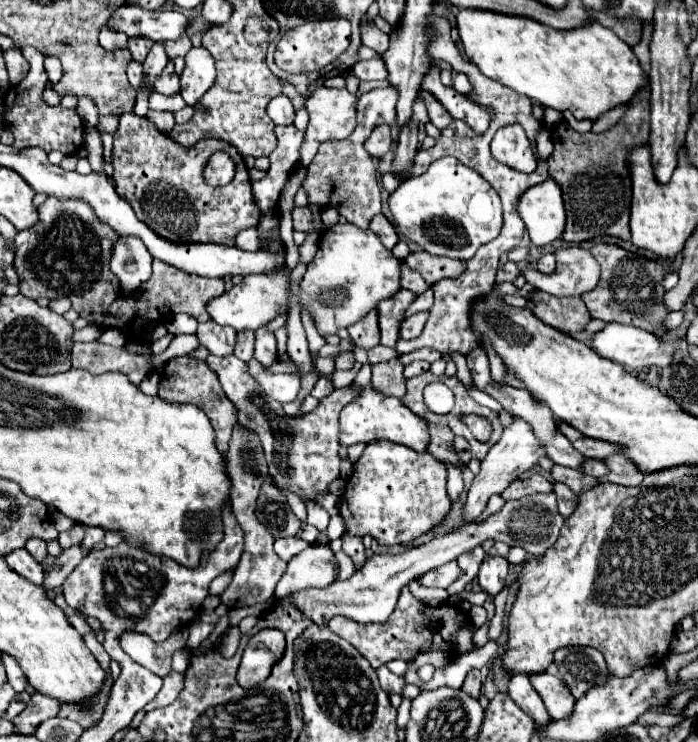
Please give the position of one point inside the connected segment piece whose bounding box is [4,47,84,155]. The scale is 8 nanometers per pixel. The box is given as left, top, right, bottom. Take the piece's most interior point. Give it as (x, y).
(34, 124)

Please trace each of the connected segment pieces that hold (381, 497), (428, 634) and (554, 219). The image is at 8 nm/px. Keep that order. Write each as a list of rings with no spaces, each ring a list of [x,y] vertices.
[[[390,441],[366,445],[354,463],[354,473],[346,483],[342,501],[346,503],[346,509],[342,509],[346,533],[358,537],[370,535],[380,545],[414,541],[440,525],[452,505],[446,493],[446,467],[432,459],[430,453],[416,453]]]
[[[408,587],[402,589],[398,605],[392,613],[392,617],[386,623],[372,623],[372,625],[360,625],[356,621],[350,621],[346,617],[334,617],[330,621],[332,633],[346,639],[358,653],[362,653],[364,659],[373,669],[385,665],[394,659],[408,661],[412,655],[442,649],[446,655],[452,655],[452,649],[456,649],[456,631],[464,627],[466,615],[454,607],[428,607],[422,601],[418,601]]]
[[[546,179],[540,185],[526,189],[516,203],[518,215],[526,225],[530,241],[536,247],[546,247],[564,233],[564,201],[556,181]]]

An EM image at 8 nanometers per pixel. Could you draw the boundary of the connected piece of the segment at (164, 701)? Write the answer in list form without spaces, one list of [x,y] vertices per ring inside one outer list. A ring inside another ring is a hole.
[[[176,671],[168,673],[168,675],[164,677],[164,687],[162,687],[160,693],[156,695],[156,699],[150,701],[150,703],[144,707],[144,711],[152,711],[152,709],[158,709],[158,707],[170,705],[170,703],[180,695],[182,687],[184,687],[184,675],[182,675],[182,673],[176,673]]]

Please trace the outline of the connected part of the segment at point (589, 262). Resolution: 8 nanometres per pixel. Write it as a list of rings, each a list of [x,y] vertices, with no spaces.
[[[562,247],[556,253],[556,271],[550,275],[530,273],[530,269],[522,269],[520,275],[534,285],[556,297],[572,297],[592,291],[600,279],[600,265],[592,257],[590,251],[582,247]]]

